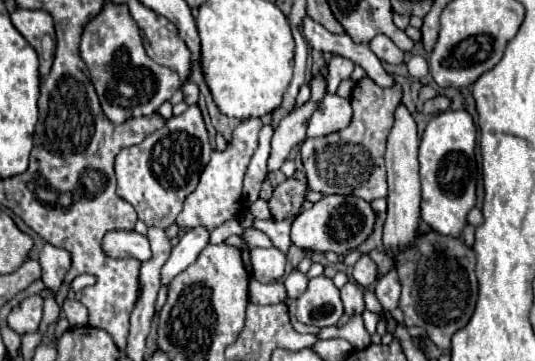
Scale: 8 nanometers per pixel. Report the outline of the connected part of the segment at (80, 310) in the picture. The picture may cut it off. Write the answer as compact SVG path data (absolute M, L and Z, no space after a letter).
M65 300L63 302L63 312L71 326L87 326L87 308L79 300Z

